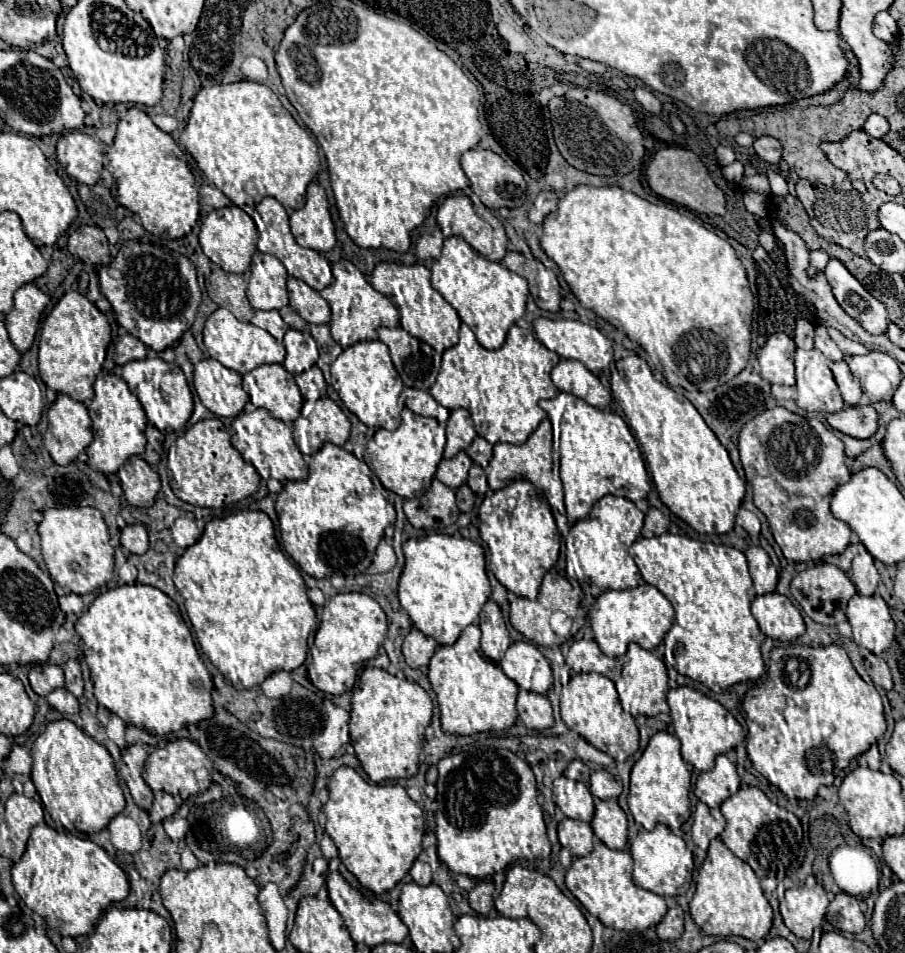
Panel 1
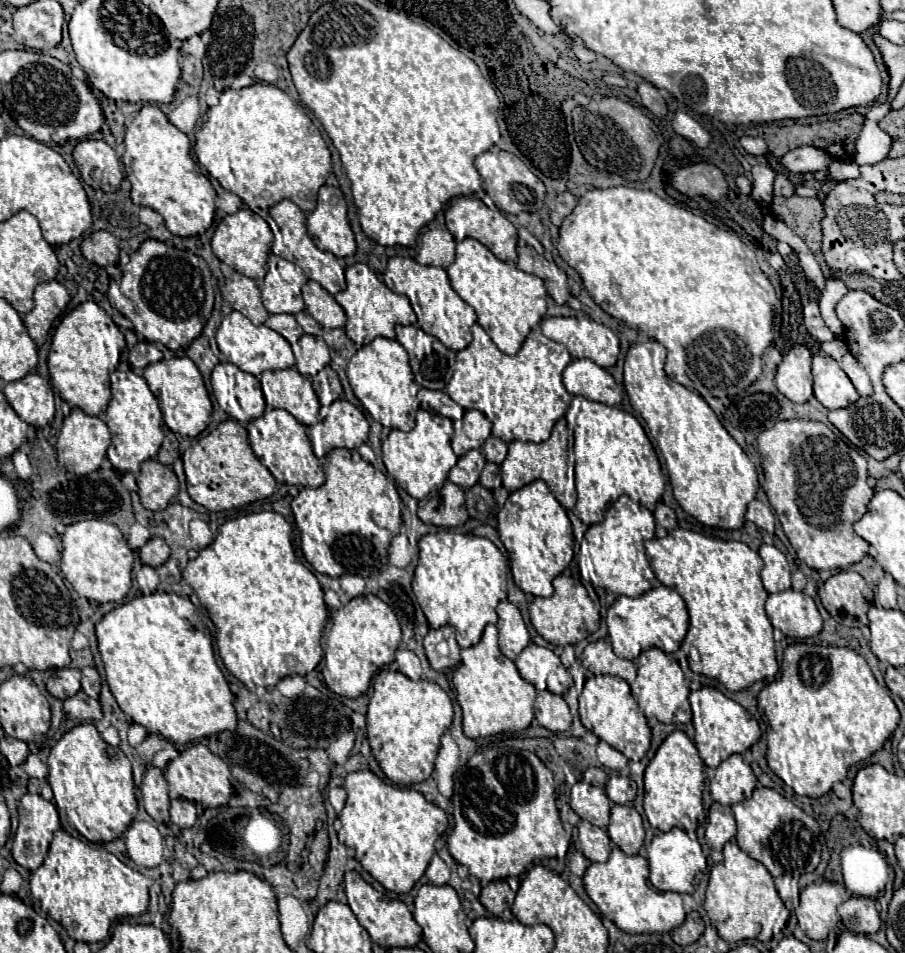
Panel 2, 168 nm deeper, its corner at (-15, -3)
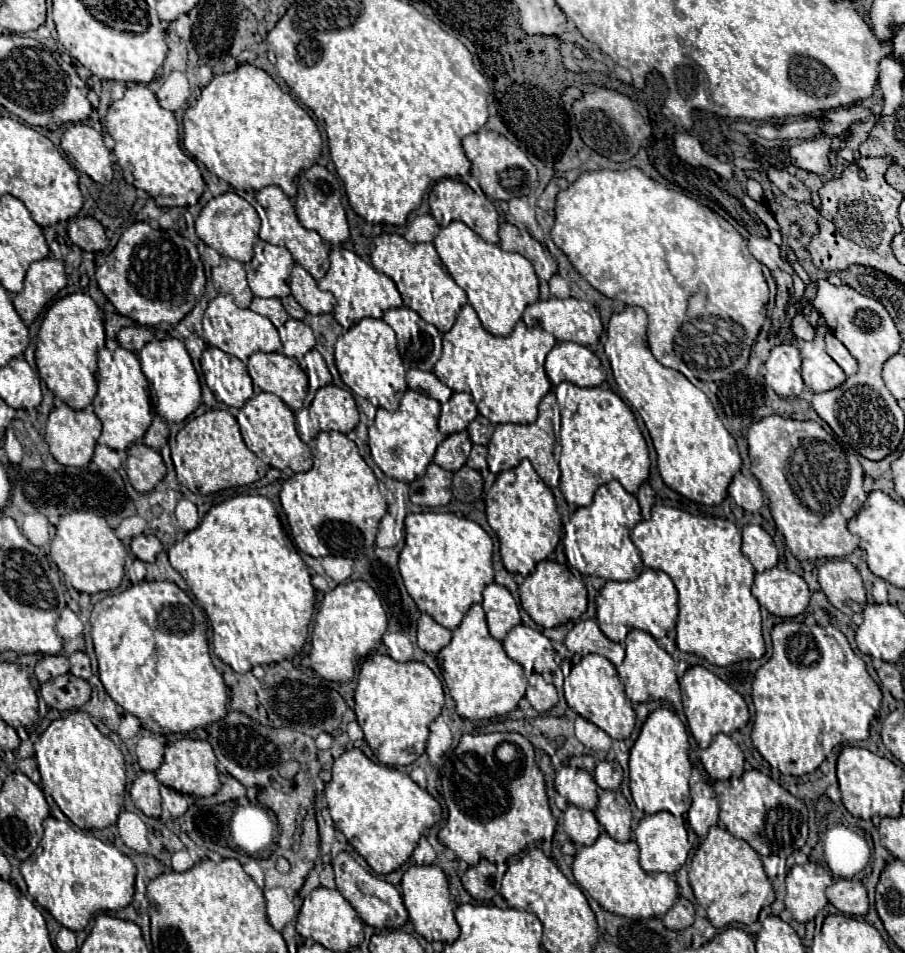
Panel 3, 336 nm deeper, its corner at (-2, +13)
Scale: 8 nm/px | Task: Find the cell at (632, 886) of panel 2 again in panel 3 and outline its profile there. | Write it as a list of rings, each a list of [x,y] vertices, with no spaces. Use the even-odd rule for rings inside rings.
[[[607,832],[591,844],[583,846],[573,862],[573,876],[581,888],[585,888],[607,912],[627,918],[651,918],[663,916],[677,900],[677,884],[669,874],[647,874],[639,866],[639,848],[633,840],[617,842]]]

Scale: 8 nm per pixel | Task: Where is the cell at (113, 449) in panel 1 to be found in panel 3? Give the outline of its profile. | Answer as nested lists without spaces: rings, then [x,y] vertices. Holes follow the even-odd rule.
[[[103,348],[99,350],[99,370],[97,370],[99,392],[93,400],[93,410],[103,424],[99,444],[113,450],[127,450],[133,442],[141,440],[153,420],[153,406],[149,400],[149,382],[141,372],[141,362],[135,352],[125,348]]]

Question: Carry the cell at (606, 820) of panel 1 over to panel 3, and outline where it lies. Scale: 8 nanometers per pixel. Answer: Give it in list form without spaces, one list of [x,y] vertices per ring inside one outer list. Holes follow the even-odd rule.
[[[601,790],[597,804],[597,820],[613,840],[631,840],[631,808],[621,792]]]

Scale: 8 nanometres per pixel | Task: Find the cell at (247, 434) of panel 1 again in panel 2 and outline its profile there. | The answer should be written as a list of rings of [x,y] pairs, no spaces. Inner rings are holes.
[[[266,410],[260,418],[248,422],[248,438],[258,460],[270,470],[278,483],[294,486],[318,488],[324,484],[324,472],[318,458],[312,452],[306,426],[296,422],[294,416],[288,416],[284,410]]]

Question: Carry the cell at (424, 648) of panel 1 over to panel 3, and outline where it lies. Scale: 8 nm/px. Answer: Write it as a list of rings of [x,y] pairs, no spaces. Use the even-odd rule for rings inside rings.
[[[421,614],[417,626],[417,640],[421,650],[429,654],[437,654],[443,646],[451,642],[451,632],[441,624],[437,624],[429,614]]]

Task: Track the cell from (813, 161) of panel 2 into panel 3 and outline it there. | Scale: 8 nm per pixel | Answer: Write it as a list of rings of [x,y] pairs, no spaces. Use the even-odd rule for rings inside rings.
[[[823,134],[815,140],[803,140],[789,150],[791,160],[797,168],[803,168],[807,172],[813,172],[817,176],[823,176],[829,172],[829,154],[831,154],[831,140]]]

